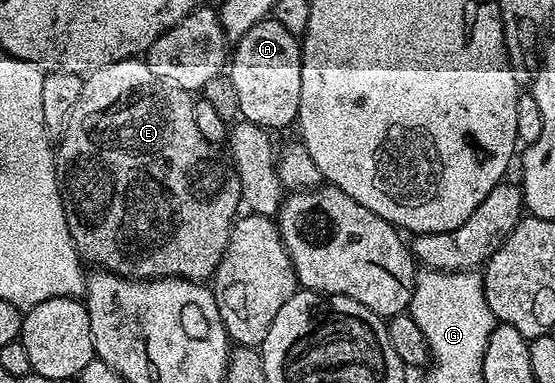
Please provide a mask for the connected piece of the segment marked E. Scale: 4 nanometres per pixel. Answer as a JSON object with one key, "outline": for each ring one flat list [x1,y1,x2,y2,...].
{"outline":[[130,57,123,61,115,61,111,65,103,65,99,69,88,72,88,74,84,76,81,85,81,92,79,93,79,101,75,101,75,109,71,109,71,117,67,121,67,129,65,130,64,135,60,136,59,142,56,144,55,158,57,161,57,183,61,186,61,204,65,210,69,232,73,238,73,244,75,245,78,255,81,256,82,260,84,260,86,264,97,263,93,265,100,265,104,268,104,270,112,271,114,275,123,275,127,279,191,279,194,281,205,281,216,273,219,261,223,257,223,253,229,244,229,234,231,233,233,224,239,215,237,206,240,208,243,200,241,198,239,177,235,173,230,173,227,170,226,160,224,158,221,160,220,157,217,156,218,148,214,146,214,144,209,143,207,141,207,137,203,137,203,133,199,133,199,129,195,125,195,109,193,108,194,102,194,96,190,94,190,92,179,89,167,81,163,81,163,77,155,77,155,73,151,73,151,69,146,65,144,58,141,57]]}

